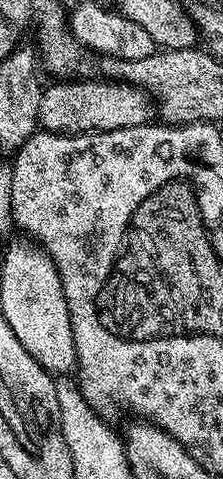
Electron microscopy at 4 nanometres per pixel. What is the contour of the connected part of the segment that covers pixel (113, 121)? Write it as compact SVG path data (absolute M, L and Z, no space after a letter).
M87 76L82 80L55 80L52 83L44 89L43 102L39 105L42 129L51 134L96 134L102 130L146 126L152 121L152 99L132 82Z

